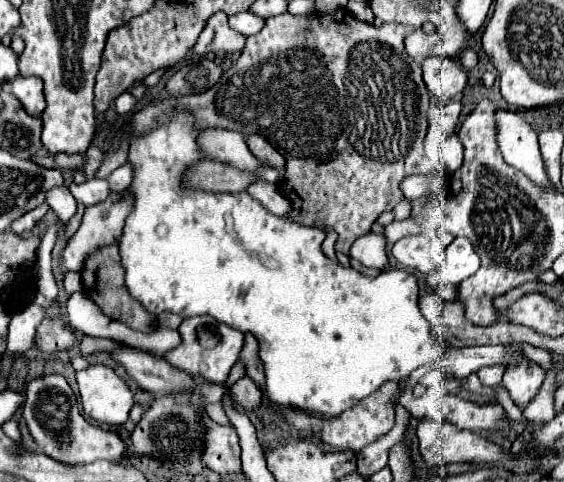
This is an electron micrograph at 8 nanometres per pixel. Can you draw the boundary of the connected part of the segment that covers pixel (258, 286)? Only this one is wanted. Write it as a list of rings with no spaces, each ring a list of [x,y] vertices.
[[[183,112],[183,114],[177,114],[171,122],[167,122],[163,126],[155,128],[153,132],[149,132],[147,136],[135,138],[129,146],[129,162],[135,164],[135,182],[131,184],[129,190],[135,194],[135,208],[129,214],[129,218],[125,220],[123,238],[119,242],[121,258],[123,258],[123,266],[125,266],[125,282],[127,282],[127,288],[131,290],[131,296],[135,300],[139,300],[151,314],[175,312],[183,318],[209,314],[215,320],[219,320],[219,322],[223,322],[231,328],[239,328],[241,332],[255,334],[257,340],[259,340],[259,358],[263,360],[263,366],[265,366],[267,398],[273,404],[293,406],[293,408],[301,408],[301,410],[309,410],[309,412],[319,412],[323,416],[339,416],[341,412],[355,406],[359,400],[363,400],[363,398],[371,396],[373,392],[377,392],[385,382],[389,382],[389,380],[401,382],[413,370],[417,370],[419,366],[425,366],[425,364],[437,364],[441,360],[441,366],[447,372],[451,372],[455,378],[463,378],[463,376],[469,376],[471,372],[477,372],[483,366],[489,366],[489,364],[505,364],[507,366],[507,362],[515,362],[515,358],[521,358],[519,350],[507,348],[507,346],[453,348],[447,342],[443,342],[443,346],[441,346],[441,342],[431,334],[431,326],[429,326],[429,322],[425,320],[425,316],[421,314],[421,310],[417,306],[417,280],[411,272],[401,270],[401,268],[393,268],[393,270],[383,270],[377,278],[363,276],[363,274],[355,272],[353,268],[345,268],[345,266],[329,260],[321,252],[321,244],[323,244],[323,236],[325,236],[323,230],[293,224],[285,218],[279,218],[279,216],[267,212],[259,202],[255,202],[245,192],[239,192],[239,194],[211,194],[211,192],[189,192],[189,190],[185,190],[185,186],[181,182],[181,176],[183,176],[183,172],[189,164],[199,160],[195,136],[197,136],[197,130],[189,122],[189,114]]]

